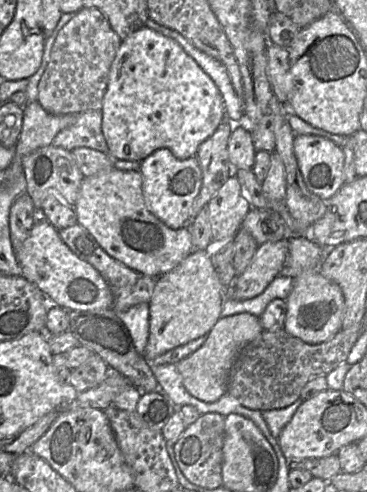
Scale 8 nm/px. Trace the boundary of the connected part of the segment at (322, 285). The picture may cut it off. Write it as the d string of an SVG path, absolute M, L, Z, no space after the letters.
M318 269L305 271L294 278L293 287L285 301L283 329L307 344L325 342L342 328L345 303L341 288L323 277Z

